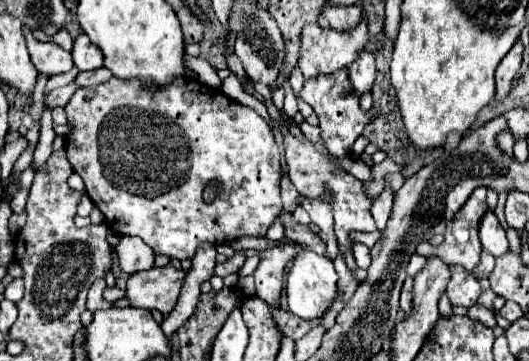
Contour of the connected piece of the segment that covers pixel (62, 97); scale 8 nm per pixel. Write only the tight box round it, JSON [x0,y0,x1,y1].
[45,83,77,109]

